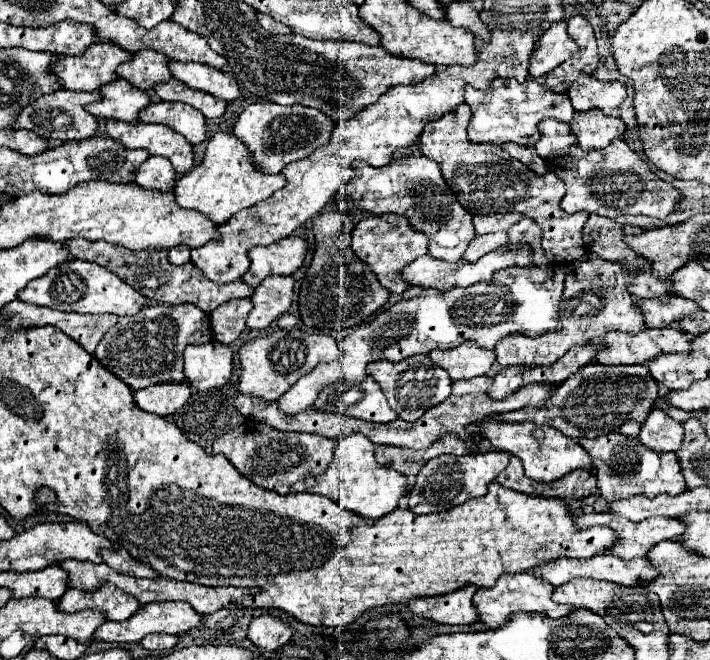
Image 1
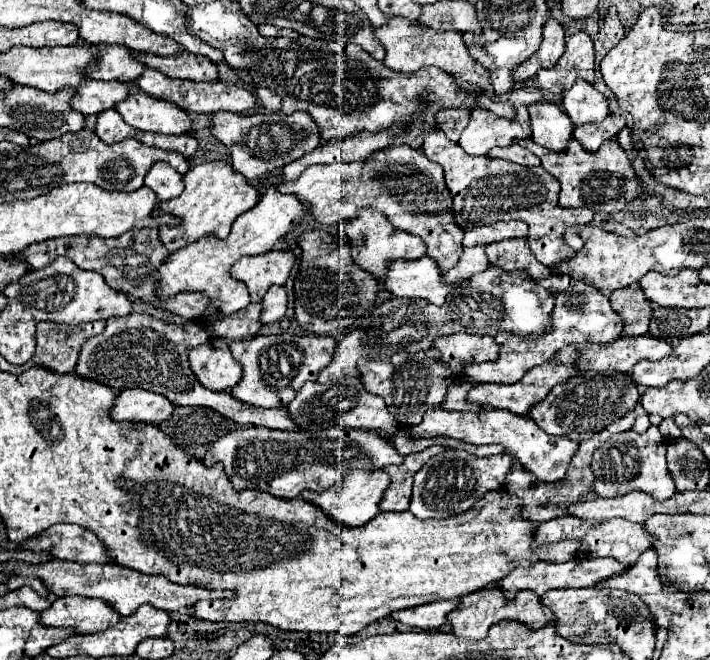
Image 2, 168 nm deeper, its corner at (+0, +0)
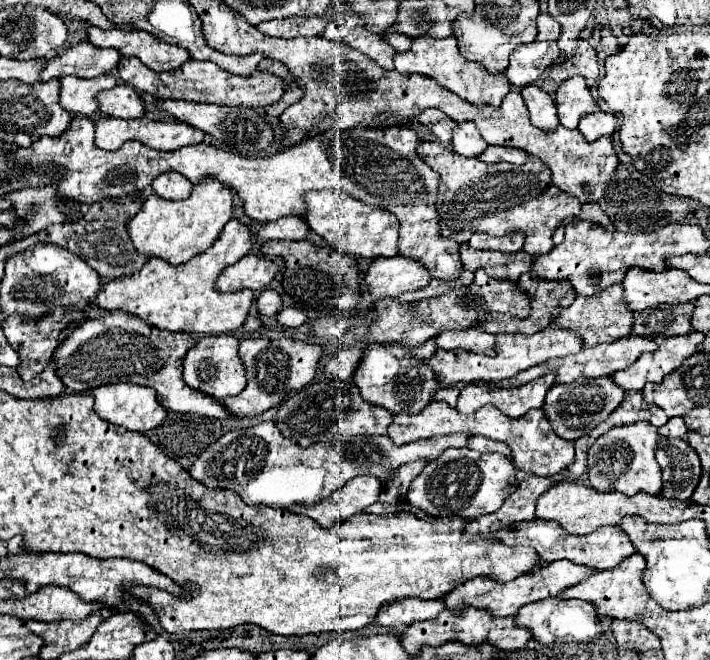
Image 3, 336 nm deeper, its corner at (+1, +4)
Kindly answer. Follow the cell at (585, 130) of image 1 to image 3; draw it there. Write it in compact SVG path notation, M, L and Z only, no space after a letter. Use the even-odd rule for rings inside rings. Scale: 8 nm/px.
M598 110L598 112L592 112L592 114L584 116L580 120L578 130L584 134L584 138L588 142L594 142L600 136L612 136L614 130L616 130L616 120L618 118L614 114L608 114L608 112Z

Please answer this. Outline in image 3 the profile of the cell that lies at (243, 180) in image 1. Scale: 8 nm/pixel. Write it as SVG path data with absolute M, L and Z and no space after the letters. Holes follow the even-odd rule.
M204 178L204 182L196 182L192 194L186 200L166 200L156 194L148 196L140 208L140 212L130 218L128 234L134 242L134 248L148 256L160 256L170 264L182 264L208 250L224 224L232 218L234 194L224 186L224 182L216 182L216 178Z

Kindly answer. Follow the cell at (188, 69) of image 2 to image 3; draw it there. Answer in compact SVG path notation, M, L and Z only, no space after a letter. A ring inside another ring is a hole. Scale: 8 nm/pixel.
M86 24L86 32L94 46L116 48L122 56L136 56L156 72L176 70L190 60L188 50L182 46L160 42L158 38L152 38L152 34L144 34L144 30L102 30Z

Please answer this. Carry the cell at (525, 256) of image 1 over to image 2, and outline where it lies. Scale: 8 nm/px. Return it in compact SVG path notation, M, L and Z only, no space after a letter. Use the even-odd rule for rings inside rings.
M427 256L417 260L395 260L389 264L385 290L399 298L423 298L441 306L449 290L455 288L445 286L441 278L441 270L437 270L437 264Z

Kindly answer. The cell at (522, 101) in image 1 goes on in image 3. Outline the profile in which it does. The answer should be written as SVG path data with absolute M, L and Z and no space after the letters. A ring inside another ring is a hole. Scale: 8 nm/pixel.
M462 122L452 132L452 150L460 156L480 156L488 148L488 142L480 138L474 122Z

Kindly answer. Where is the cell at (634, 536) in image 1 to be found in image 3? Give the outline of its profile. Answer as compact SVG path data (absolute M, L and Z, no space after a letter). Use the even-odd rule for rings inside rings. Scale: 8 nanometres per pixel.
M530 520L530 522L518 522L516 526L510 526L508 530L498 530L494 536L500 542L504 542L506 546L532 546L540 556L540 564L536 568L550 564L554 560L566 558L574 564L586 564L586 566L592 566L596 570L608 570L608 568L618 566L624 558L628 558L636 552L636 548L632 546L632 542L628 542L628 536L624 534L624 530L618 528L618 524L602 526L600 530L594 530L592 534L572 536L558 522Z

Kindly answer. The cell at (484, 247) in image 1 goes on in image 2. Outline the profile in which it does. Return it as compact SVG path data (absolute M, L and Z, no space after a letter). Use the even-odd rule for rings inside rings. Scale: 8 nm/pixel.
M485 246L465 248L457 266L443 274L443 284L455 284L459 280L467 280L473 274L483 272L485 268L489 268L489 260L485 258Z

